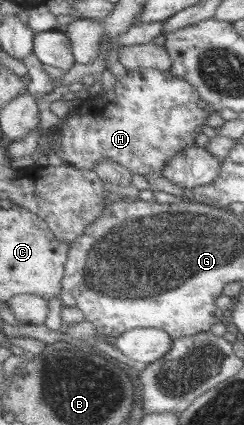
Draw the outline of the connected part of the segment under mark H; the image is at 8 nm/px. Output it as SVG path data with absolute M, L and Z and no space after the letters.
M138 69L137 71L127 71L127 74L121 79L115 79L113 81L113 89L103 91L92 99L85 99L83 102L71 112L71 116L64 119L66 123L62 127L62 138L58 141L59 144L54 145L54 153L61 157L63 163L67 163L69 166L75 166L77 169L95 169L96 165L100 163L102 159L117 160L117 163L122 163L125 167L128 167L133 173L137 173L142 176L147 174L157 174L163 176L162 171L165 166L175 157L176 153L183 151L186 147L195 145L195 137L203 131L203 125L207 121L207 116L215 112L213 106L207 104L202 97L196 91L195 86L191 85L186 79L175 77L172 72L165 73L157 69Z

